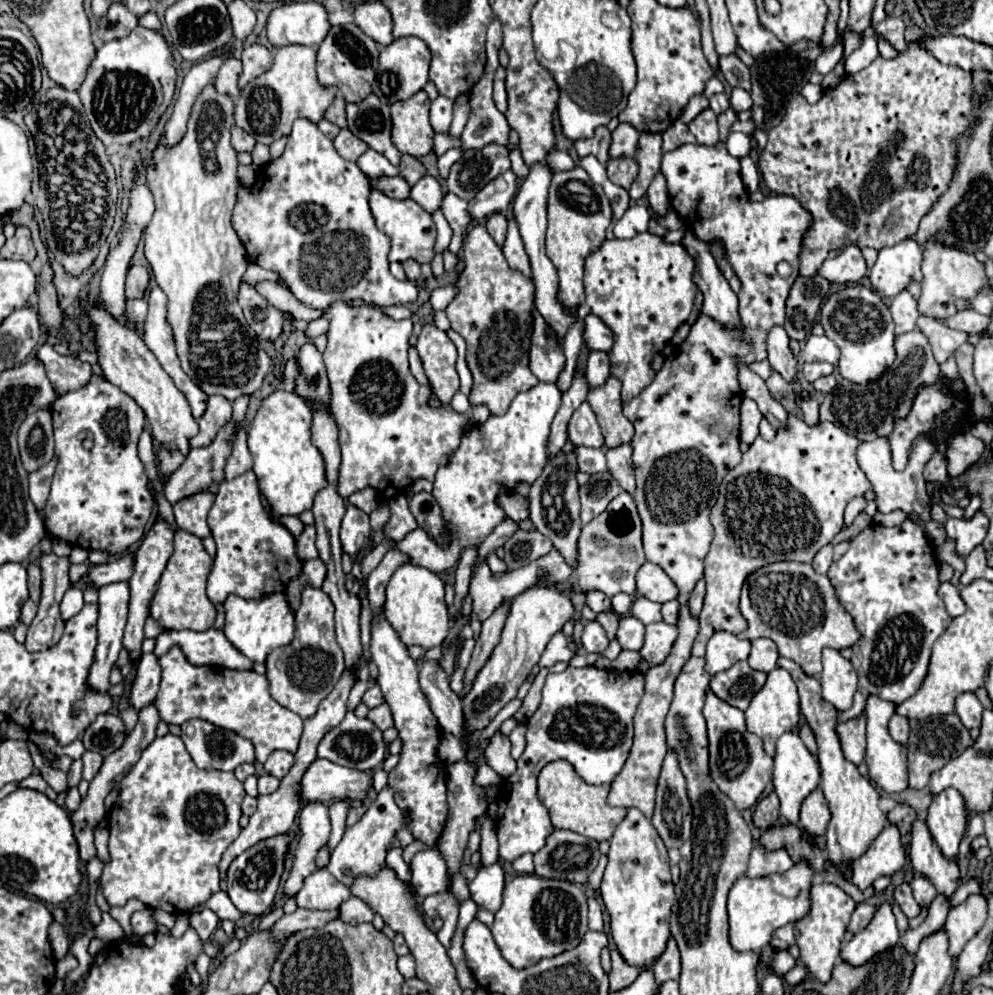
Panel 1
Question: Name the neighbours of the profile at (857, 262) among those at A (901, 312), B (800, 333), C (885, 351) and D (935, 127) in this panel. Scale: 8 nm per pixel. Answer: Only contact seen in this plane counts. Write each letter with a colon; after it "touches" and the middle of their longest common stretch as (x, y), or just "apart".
A: apart
B: touches (824, 277)
C: touches (852, 283)
D: touches (838, 254)

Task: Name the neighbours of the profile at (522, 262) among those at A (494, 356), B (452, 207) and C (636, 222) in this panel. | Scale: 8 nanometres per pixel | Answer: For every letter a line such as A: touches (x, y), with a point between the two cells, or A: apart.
A: touches (510, 266)
B: apart
C: apart

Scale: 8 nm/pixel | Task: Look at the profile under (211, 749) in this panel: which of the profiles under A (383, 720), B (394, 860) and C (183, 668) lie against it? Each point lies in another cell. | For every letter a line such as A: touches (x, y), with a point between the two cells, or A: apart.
A: apart
B: apart
C: touches (226, 729)

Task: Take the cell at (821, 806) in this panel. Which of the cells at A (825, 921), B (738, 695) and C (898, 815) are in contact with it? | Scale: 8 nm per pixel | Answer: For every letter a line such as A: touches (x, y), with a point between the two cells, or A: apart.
A: apart
B: apart
C: apart

